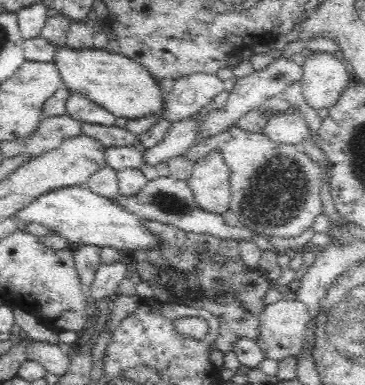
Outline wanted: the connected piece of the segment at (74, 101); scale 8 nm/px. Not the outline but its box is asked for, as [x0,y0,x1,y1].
[67,91,116,126]

